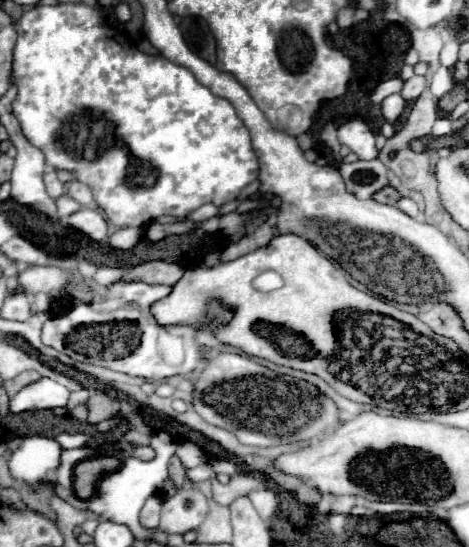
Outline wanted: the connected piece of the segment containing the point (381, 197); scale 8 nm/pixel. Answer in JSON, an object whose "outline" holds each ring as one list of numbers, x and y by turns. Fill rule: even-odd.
{"outline":[[387,186,387,188,383,188,383,190,379,190,375,196,373,196,377,202,381,202,381,204,397,204,399,202,399,198,401,198,401,194,395,190,395,188,391,188,391,186]]}

